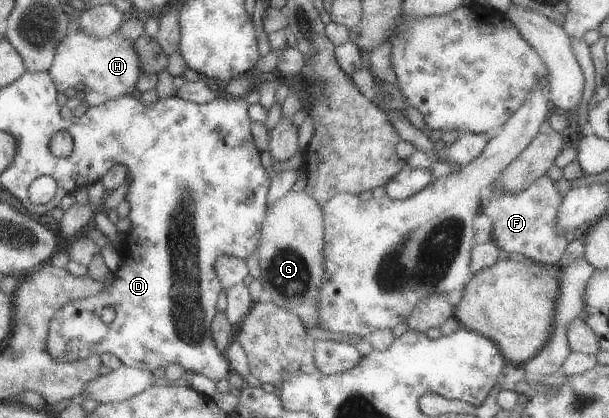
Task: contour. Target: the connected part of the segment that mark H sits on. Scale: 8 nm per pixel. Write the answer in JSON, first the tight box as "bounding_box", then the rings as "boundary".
{"bounding_box":[46,19,142,108],"boundary":[[[76,19],[69,22],[67,32],[56,46],[52,65],[46,72],[58,93],[80,84],[86,93],[84,102],[89,108],[136,94],[135,85],[142,74],[138,54],[130,40],[124,40],[118,31],[106,37],[94,37],[80,29]]]}

